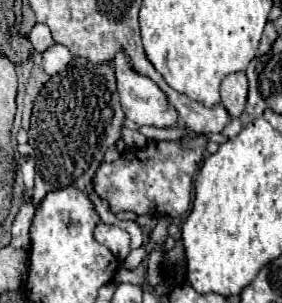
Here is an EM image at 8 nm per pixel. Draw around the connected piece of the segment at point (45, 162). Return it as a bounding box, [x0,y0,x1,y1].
[30,57,142,249]

